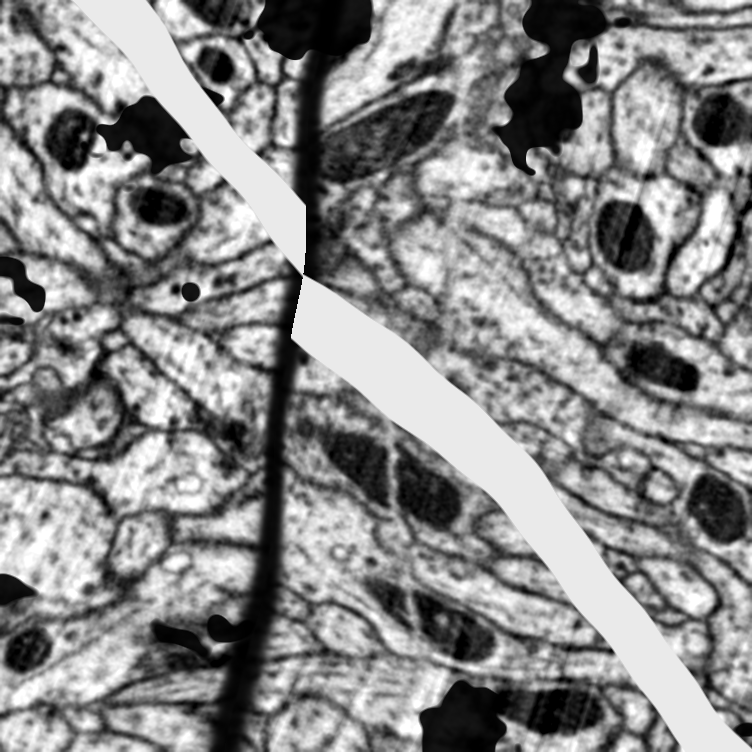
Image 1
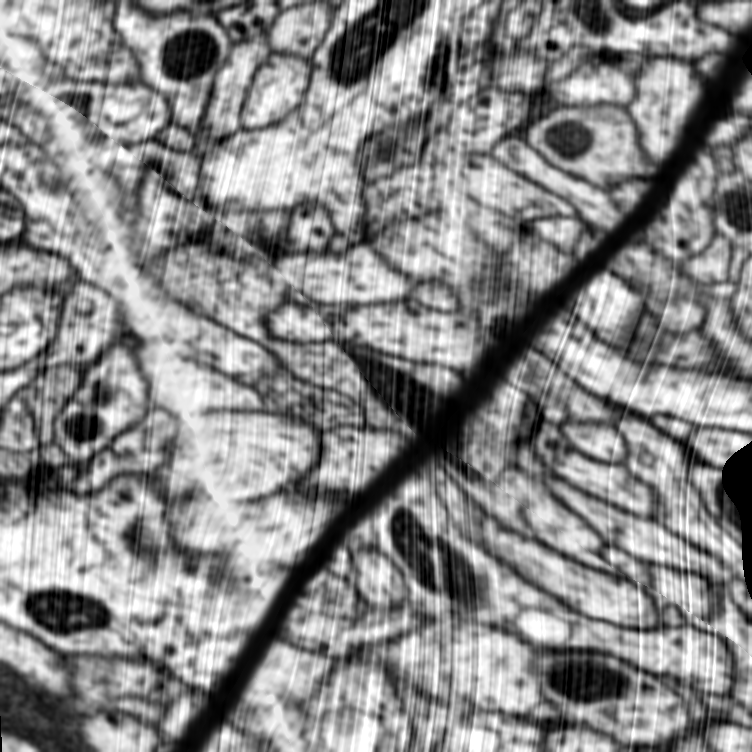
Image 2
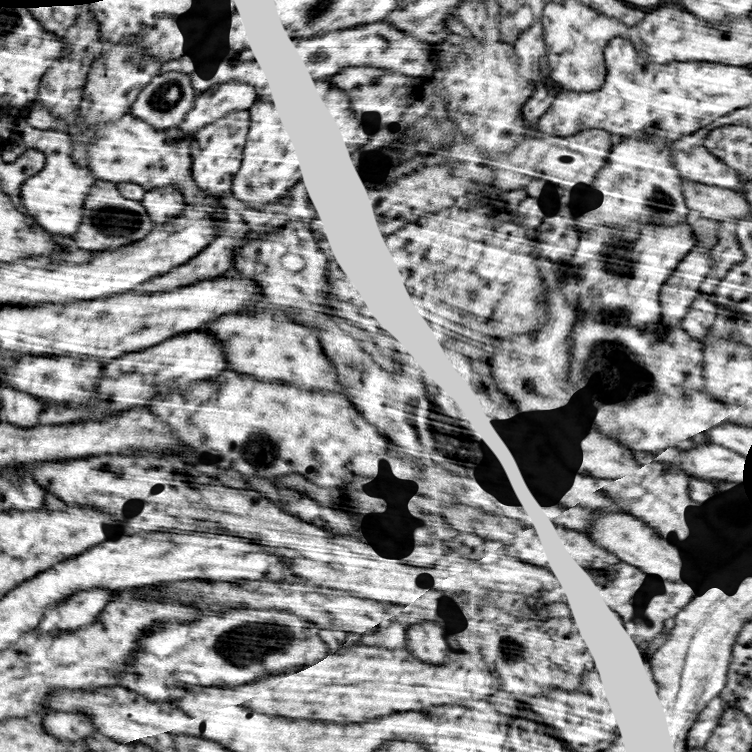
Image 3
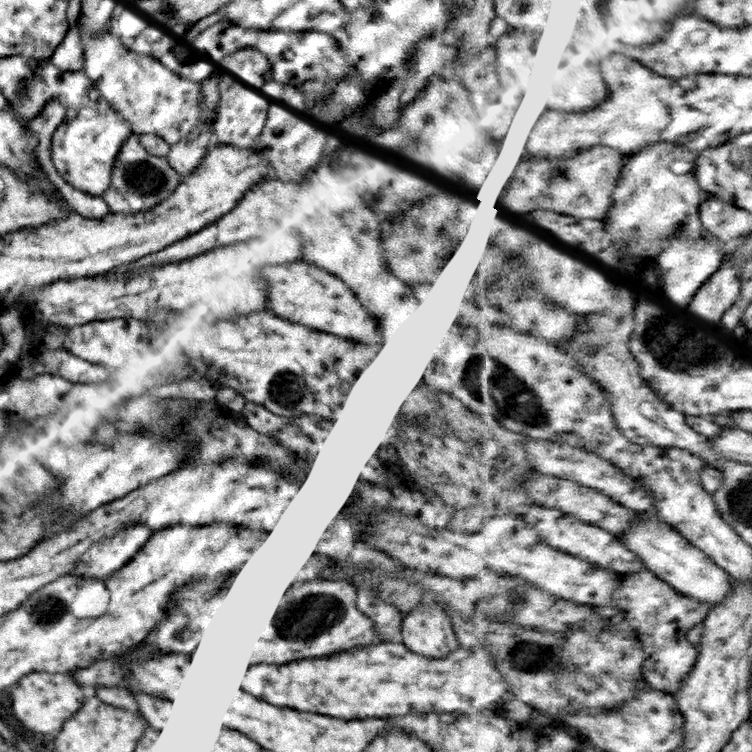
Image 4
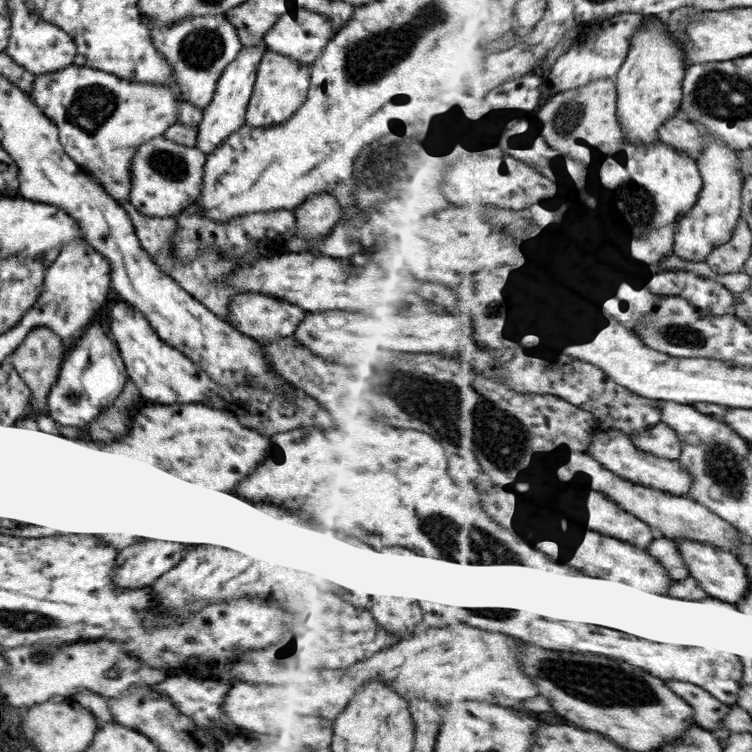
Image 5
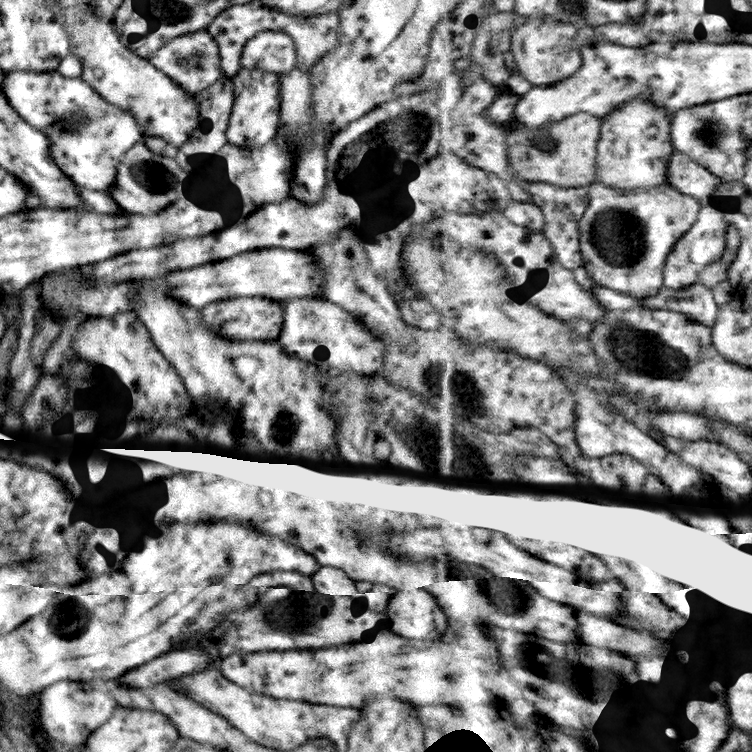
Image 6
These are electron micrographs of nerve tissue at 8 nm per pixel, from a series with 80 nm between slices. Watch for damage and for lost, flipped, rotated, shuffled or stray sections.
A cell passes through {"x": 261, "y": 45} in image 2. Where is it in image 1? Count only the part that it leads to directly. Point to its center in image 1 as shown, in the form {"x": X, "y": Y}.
{"x": 250, "y": 123}

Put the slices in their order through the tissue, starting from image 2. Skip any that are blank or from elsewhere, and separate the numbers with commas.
2, 5, 1, 6, 4, 3

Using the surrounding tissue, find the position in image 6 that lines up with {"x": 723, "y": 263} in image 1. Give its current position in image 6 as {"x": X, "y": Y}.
{"x": 720, "y": 254}

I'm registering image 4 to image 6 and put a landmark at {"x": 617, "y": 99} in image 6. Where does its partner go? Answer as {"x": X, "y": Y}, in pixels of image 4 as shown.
{"x": 647, "y": 128}

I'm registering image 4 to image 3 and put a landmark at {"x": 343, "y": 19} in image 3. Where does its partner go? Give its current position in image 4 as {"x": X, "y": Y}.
{"x": 307, "y": 23}

